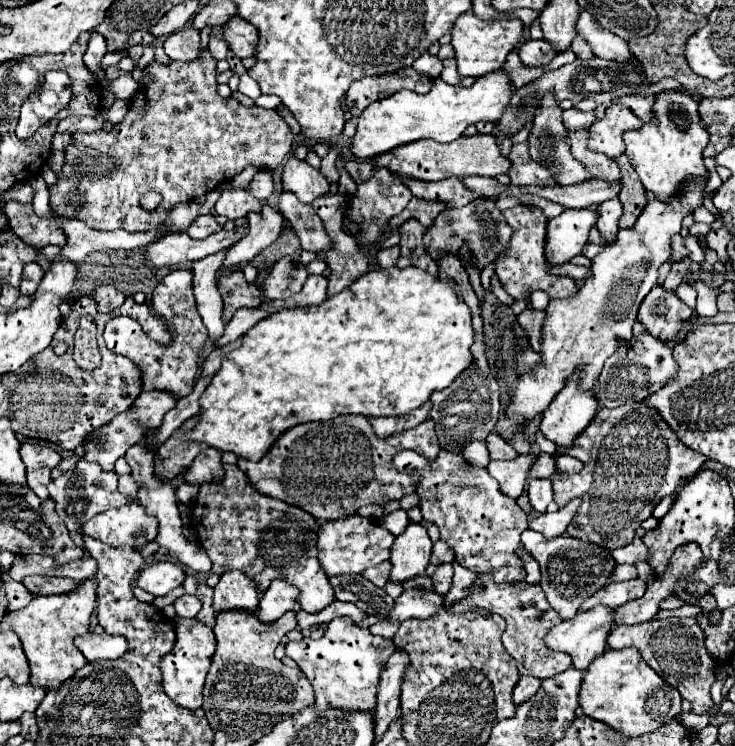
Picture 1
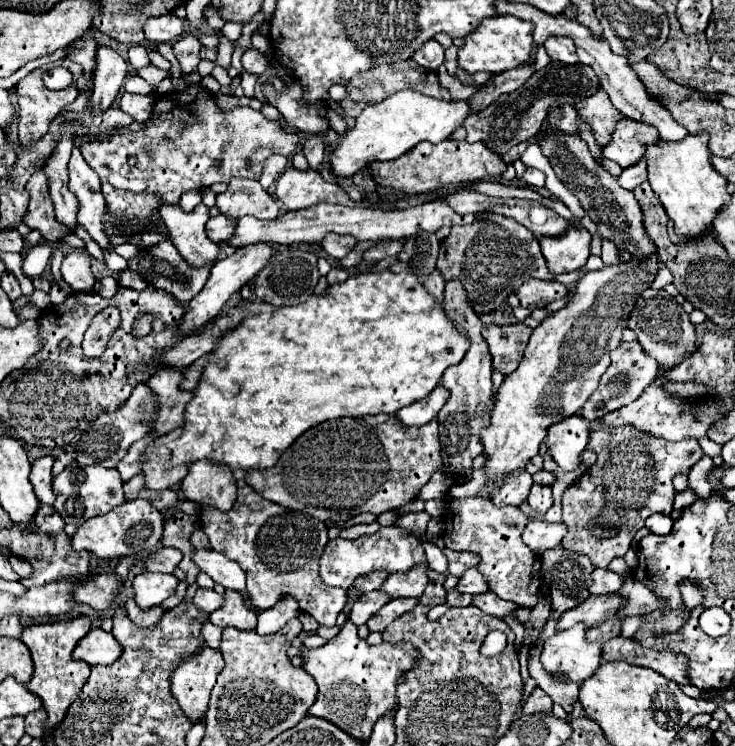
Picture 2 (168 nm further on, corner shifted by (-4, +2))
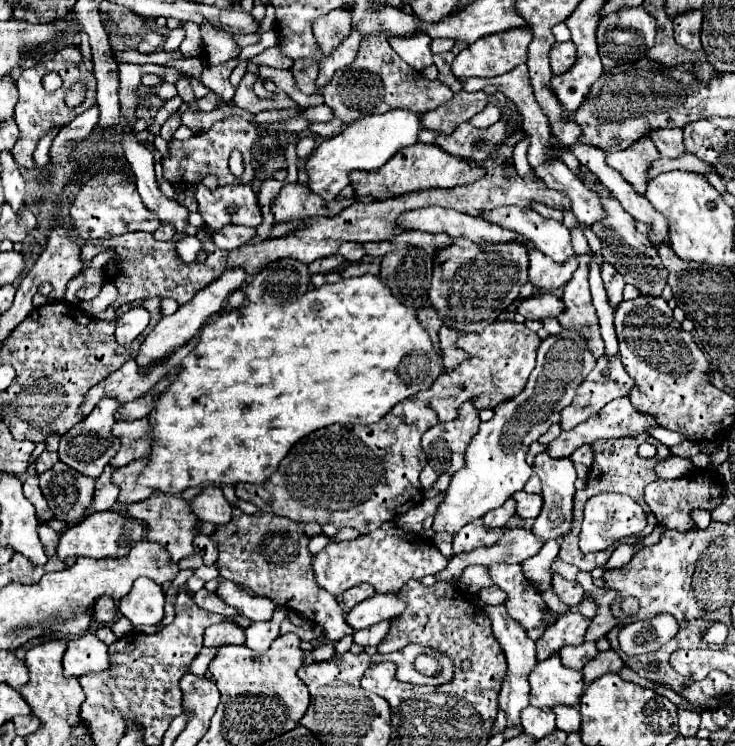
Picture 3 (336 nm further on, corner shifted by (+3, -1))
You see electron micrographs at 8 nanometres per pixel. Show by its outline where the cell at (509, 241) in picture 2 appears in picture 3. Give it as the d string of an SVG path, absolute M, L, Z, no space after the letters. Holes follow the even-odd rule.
M454 240L448 250L434 256L430 302L438 310L440 320L460 332L476 332L482 324L494 322L508 308L528 282L528 250L518 242L482 242Z

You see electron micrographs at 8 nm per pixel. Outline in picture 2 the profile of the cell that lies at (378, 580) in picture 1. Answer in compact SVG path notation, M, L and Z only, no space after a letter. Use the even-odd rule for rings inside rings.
M373 571L369 575L363 575L359 579L355 579L353 587L359 591L359 593L369 593L373 589L379 589L381 583L387 579L387 571Z

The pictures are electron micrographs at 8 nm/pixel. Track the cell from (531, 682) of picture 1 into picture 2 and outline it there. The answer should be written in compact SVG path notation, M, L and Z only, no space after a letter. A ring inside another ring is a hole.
M535 687L533 693L531 693L531 697L529 697L529 701L527 701L525 707L523 707L523 713L525 713L525 715L533 715L533 713L551 713L551 707L553 707L551 697L549 697L543 689Z

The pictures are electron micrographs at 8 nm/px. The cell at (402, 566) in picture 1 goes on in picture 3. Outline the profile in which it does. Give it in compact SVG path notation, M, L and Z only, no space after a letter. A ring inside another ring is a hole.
M374 594L372 598L356 604L356 608L352 608L346 614L346 622L354 628L354 630L362 630L368 628L376 622L388 620L388 618L396 618L400 612L404 612L404 600L400 598L400 594Z

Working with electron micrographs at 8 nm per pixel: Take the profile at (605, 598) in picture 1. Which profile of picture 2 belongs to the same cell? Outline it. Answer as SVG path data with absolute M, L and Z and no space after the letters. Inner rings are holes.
M591 595L585 603L565 611L557 623L557 631L569 629L575 623L583 623L587 629L599 627L603 621L615 615L615 607L619 607L619 599L611 599L611 595Z

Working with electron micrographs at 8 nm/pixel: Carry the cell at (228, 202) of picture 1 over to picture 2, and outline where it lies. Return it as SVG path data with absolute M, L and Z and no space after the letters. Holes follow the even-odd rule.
M231 179L225 193L217 195L219 213L239 219L253 215L257 219L275 219L279 215L277 201L255 179Z

